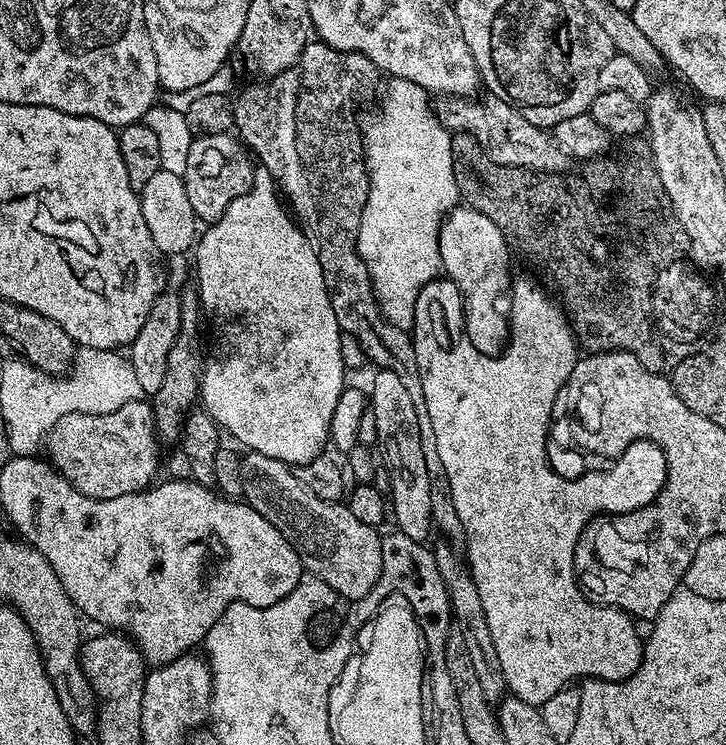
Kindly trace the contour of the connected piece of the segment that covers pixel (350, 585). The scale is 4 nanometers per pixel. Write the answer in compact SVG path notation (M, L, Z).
M251 451L240 457L243 503L250 505L290 542L301 565L313 572L315 579L336 591L337 597L351 602L370 593L382 572L381 533L358 522L347 503L324 501L299 481L289 465Z

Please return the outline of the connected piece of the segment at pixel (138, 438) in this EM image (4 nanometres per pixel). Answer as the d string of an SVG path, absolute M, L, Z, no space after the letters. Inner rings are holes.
M141 398L126 402L113 412L75 412L62 416L48 431L46 456L74 490L92 500L109 500L143 492L157 479L156 463L160 456L156 444L152 406Z

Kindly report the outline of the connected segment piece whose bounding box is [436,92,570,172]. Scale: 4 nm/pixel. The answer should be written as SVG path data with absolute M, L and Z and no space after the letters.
M486 92L483 93L482 98L478 98L479 96L454 96L454 95L441 95L437 100L439 102L436 102L436 110L437 113L441 119L441 123L444 124L446 128L448 128L449 131L452 132L459 132L462 134L469 134L468 131L474 136L472 137L479 145L483 146L485 155L487 156L487 159L492 160L495 164L498 165L516 165L519 168L532 168L536 170L537 172L561 172L565 171L570 163L569 156L566 155L559 147L555 145L555 143L552 143L551 141L546 142L546 136L548 136L547 129L538 127L537 124L529 122L529 120L515 107L513 107L512 104L508 104L504 99L498 98L496 95Z

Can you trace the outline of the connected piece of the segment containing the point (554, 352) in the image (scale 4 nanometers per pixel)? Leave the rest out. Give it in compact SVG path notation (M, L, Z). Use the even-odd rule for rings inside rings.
M437 278L431 280L426 286L422 286L422 290L418 294L418 302L414 306L414 322L410 329L410 335L412 337L412 345L414 346L414 358L416 359L416 365L420 371L420 381L422 382L422 394L426 398L426 414L430 418L430 426L434 426L434 442L438 445L438 455L442 457L442 467L446 469L446 478L450 482L450 494L454 498L454 510L458 514L458 522L462 522L462 530L466 534L466 546L468 551L466 553L466 564L470 569L473 582L477 584L478 595L482 600L482 609L485 611L486 623L490 628L490 636L493 639L494 650L497 651L498 661L501 662L501 670L504 675L505 682L507 684L507 691L511 695L522 698L522 702L530 702L537 706L544 704L546 698L552 697L554 694L558 694L558 690L569 687L573 682L583 681L585 678L595 678L597 680L625 680L630 678L638 670L638 666L642 662L644 657L644 645L642 643L642 636L636 633L636 627L638 627L637 621L633 617L629 616L627 612L620 611L619 608L610 608L606 604L596 604L593 600L588 599L583 592L580 591L580 585L576 583L576 544L580 541L580 535L584 533L584 527L588 525L588 521L594 519L596 516L603 516L605 514L615 514L618 512L633 512L638 510L642 506L646 506L652 500L657 499L663 493L664 483L668 477L668 467L666 466L666 454L664 449L659 448L659 446L652 440L639 440L634 442L627 450L623 452L622 455L615 457L614 462L609 466L605 472L591 472L591 470L585 471L580 477L576 477L573 480L567 480L566 478L559 477L558 474L551 469L548 464L547 458L547 448L550 441L550 435L548 435L548 423L552 420L552 412L554 416L554 409L557 407L560 392L564 388L564 383L570 378L570 374L574 370L576 361L578 359L578 345L576 342L575 335L572 331L571 324L568 323L567 315L559 303L555 299L552 300L535 284L532 280L520 280L517 279L515 283L511 285L510 288L510 307L508 310L508 338L506 341L506 347L499 354L485 354L479 352L476 347L470 342L468 333L464 330L464 298L460 295L458 286L453 282L453 280L447 278Z

